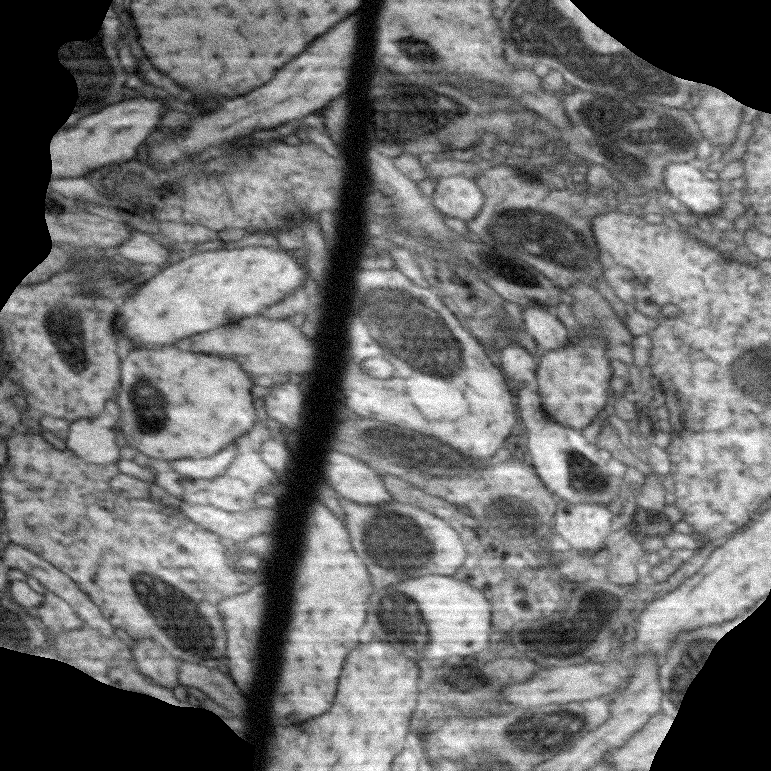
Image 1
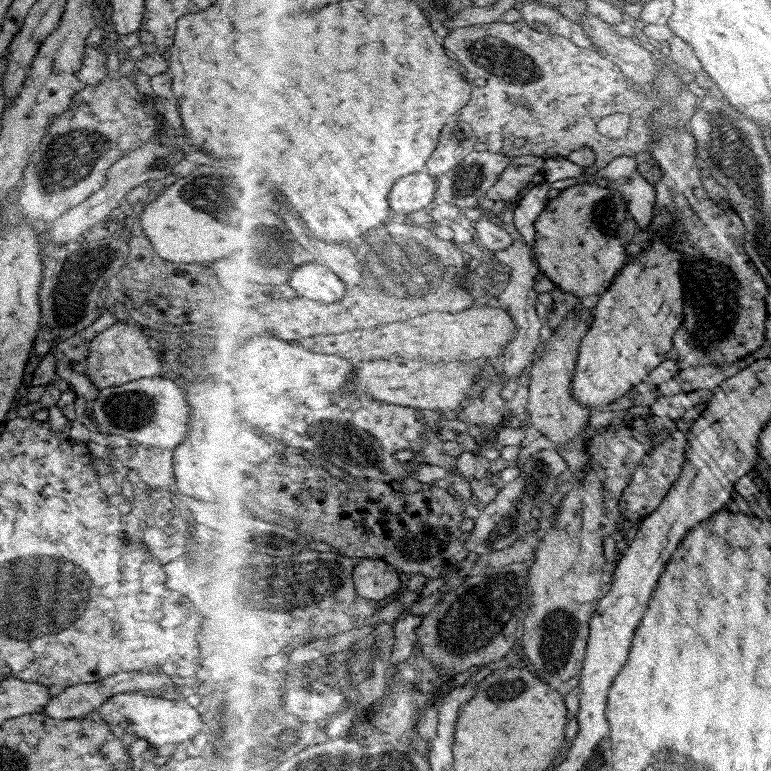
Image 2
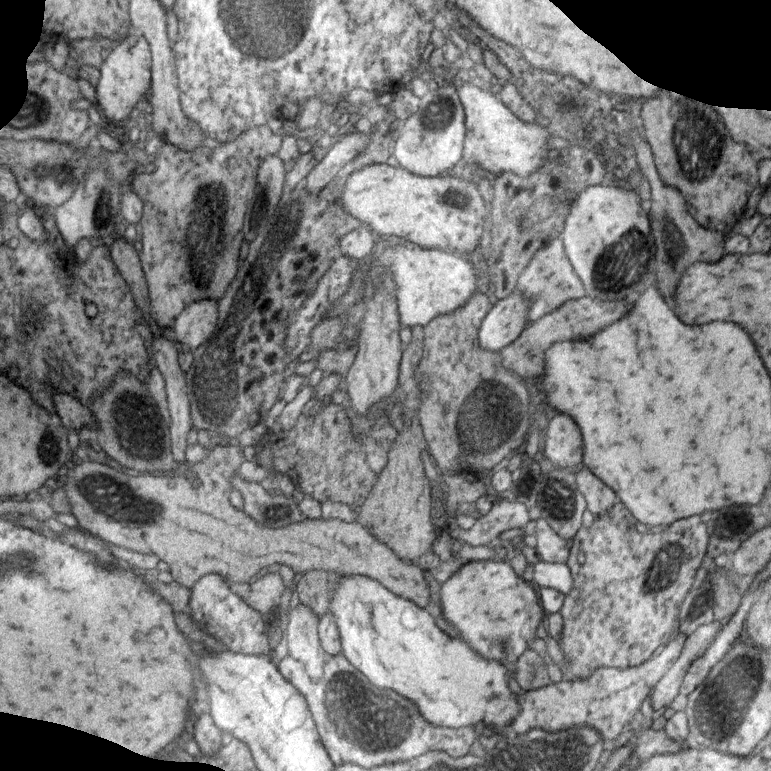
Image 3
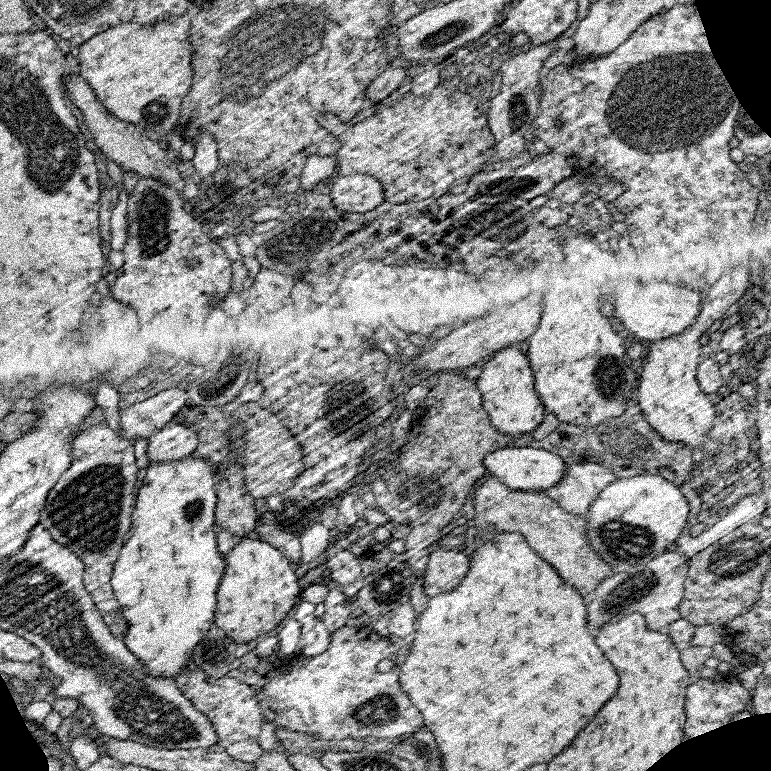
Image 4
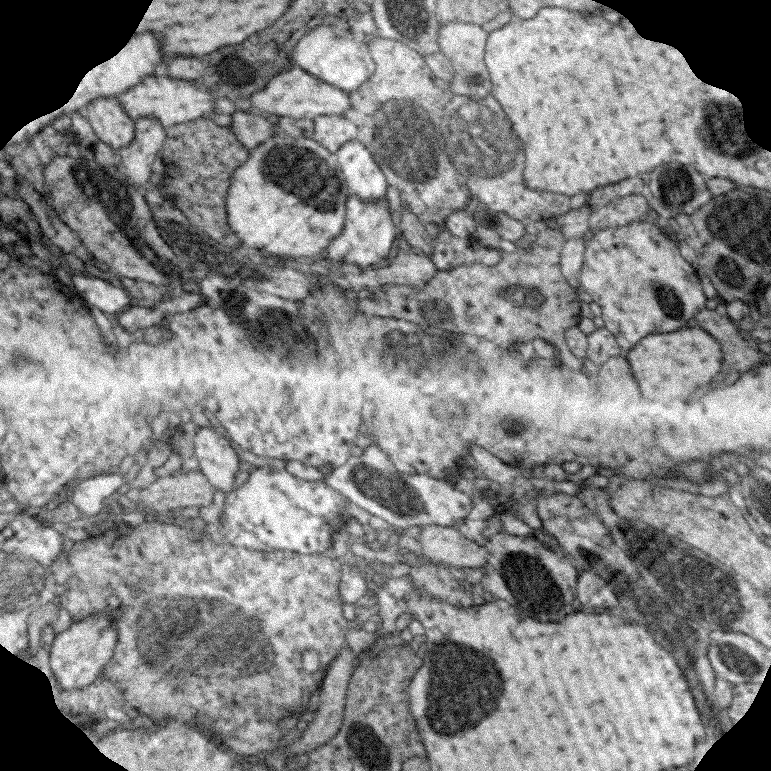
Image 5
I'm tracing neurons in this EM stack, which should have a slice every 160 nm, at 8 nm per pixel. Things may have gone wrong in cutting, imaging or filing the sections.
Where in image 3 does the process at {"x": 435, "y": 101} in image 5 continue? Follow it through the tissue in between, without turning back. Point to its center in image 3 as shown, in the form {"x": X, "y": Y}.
{"x": 576, "y": 318}

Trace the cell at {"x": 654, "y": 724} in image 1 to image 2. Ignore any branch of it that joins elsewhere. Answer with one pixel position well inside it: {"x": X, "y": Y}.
{"x": 50, "y": 80}

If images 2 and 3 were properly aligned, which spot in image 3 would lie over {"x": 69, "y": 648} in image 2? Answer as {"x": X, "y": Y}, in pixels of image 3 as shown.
{"x": 210, "y": 22}

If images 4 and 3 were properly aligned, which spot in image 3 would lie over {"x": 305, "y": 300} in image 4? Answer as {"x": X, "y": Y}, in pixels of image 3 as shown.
{"x": 273, "y": 407}

